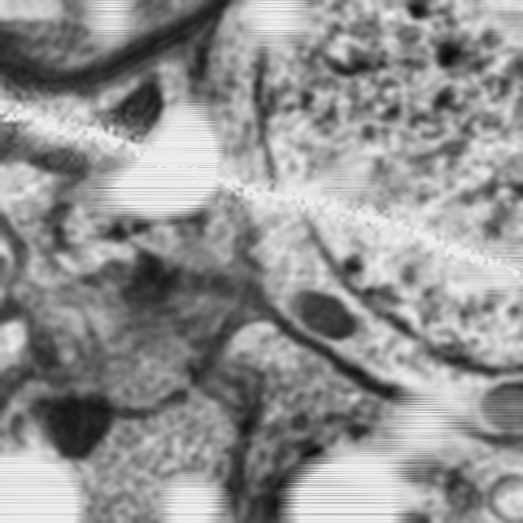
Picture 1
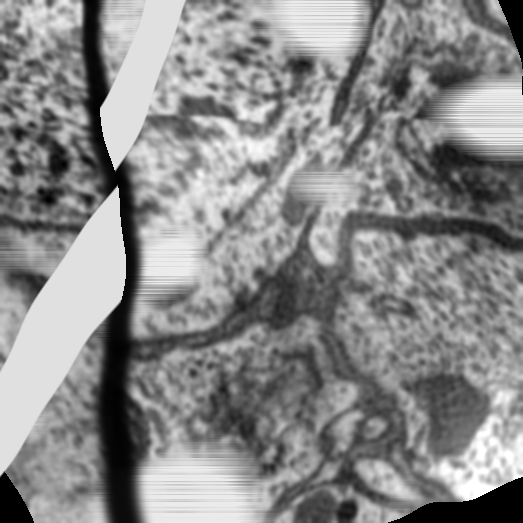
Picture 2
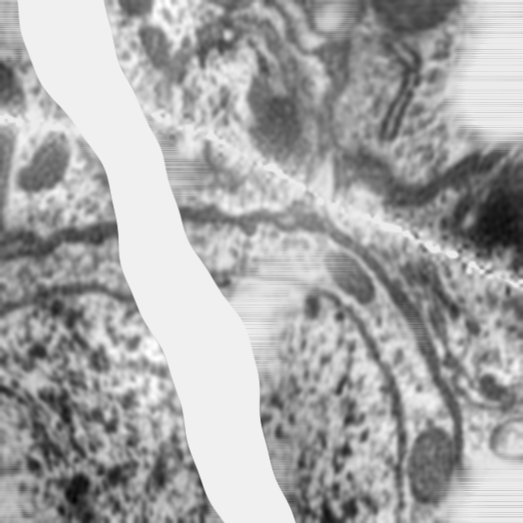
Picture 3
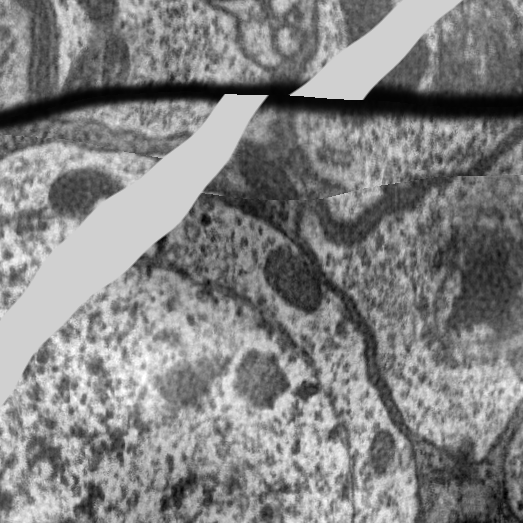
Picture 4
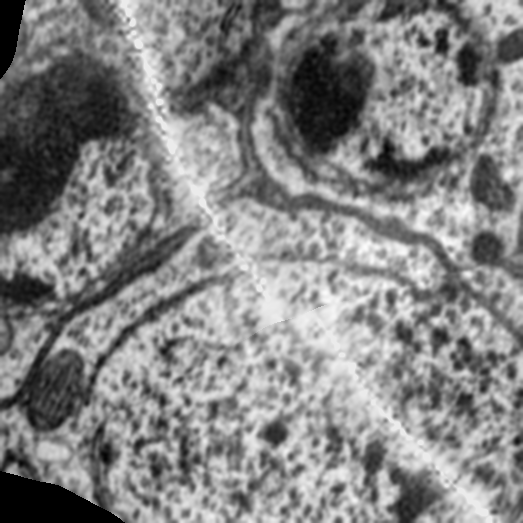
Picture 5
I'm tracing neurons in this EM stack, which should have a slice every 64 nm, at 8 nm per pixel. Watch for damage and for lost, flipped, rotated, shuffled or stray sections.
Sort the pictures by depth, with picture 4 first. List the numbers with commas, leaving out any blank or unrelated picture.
4, 2, 1, 3, 5

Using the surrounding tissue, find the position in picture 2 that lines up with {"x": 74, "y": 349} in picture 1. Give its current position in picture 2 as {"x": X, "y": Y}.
{"x": 387, "y": 414}

